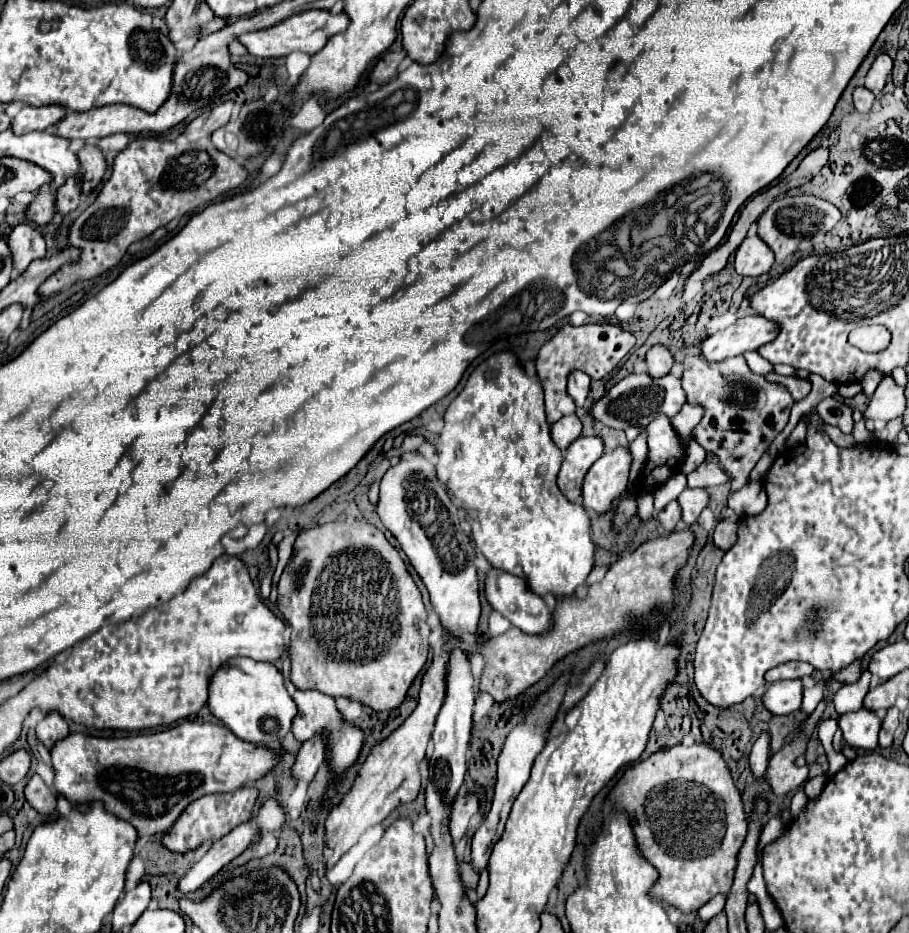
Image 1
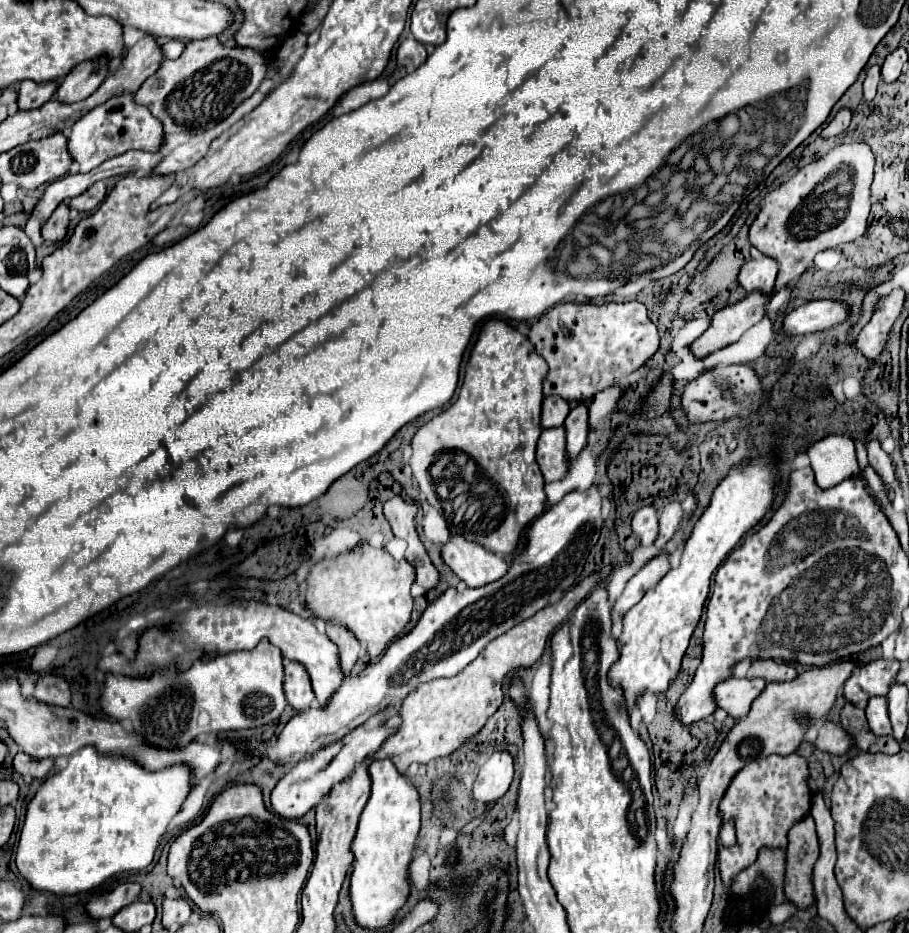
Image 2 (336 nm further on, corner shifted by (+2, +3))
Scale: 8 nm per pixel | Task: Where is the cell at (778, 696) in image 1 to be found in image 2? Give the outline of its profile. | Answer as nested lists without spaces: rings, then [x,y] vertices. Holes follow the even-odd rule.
[[[729,678],[729,680],[715,686],[717,706],[727,710],[729,716],[739,720],[741,716],[747,716],[751,702],[763,692],[765,684],[767,682],[761,678],[753,678],[753,680]]]

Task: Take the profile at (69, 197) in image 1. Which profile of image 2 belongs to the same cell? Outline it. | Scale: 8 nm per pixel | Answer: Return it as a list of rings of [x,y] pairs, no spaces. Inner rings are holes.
[[[125,94],[107,100],[105,104],[99,104],[73,124],[69,138],[69,154],[77,162],[79,172],[91,172],[105,160],[125,154],[127,150],[133,148],[157,150],[161,142],[163,142],[163,124],[157,118],[153,118],[145,106],[135,104],[131,94]]]

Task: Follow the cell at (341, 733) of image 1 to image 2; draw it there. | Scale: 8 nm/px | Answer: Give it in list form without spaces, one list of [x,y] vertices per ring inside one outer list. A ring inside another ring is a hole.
[[[287,662],[285,666],[285,696],[289,706],[295,710],[307,710],[315,700],[307,670],[297,662]]]

